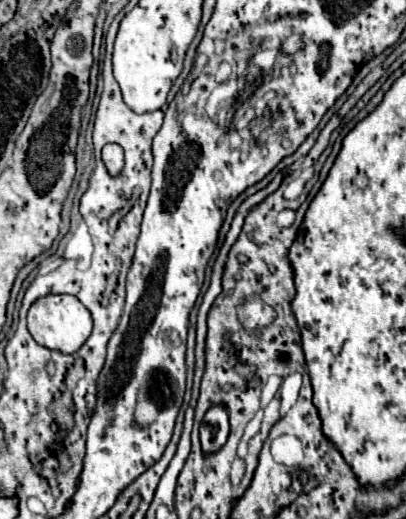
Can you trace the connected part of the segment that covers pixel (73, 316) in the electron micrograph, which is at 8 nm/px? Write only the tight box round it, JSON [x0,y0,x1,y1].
[28,293,92,353]

